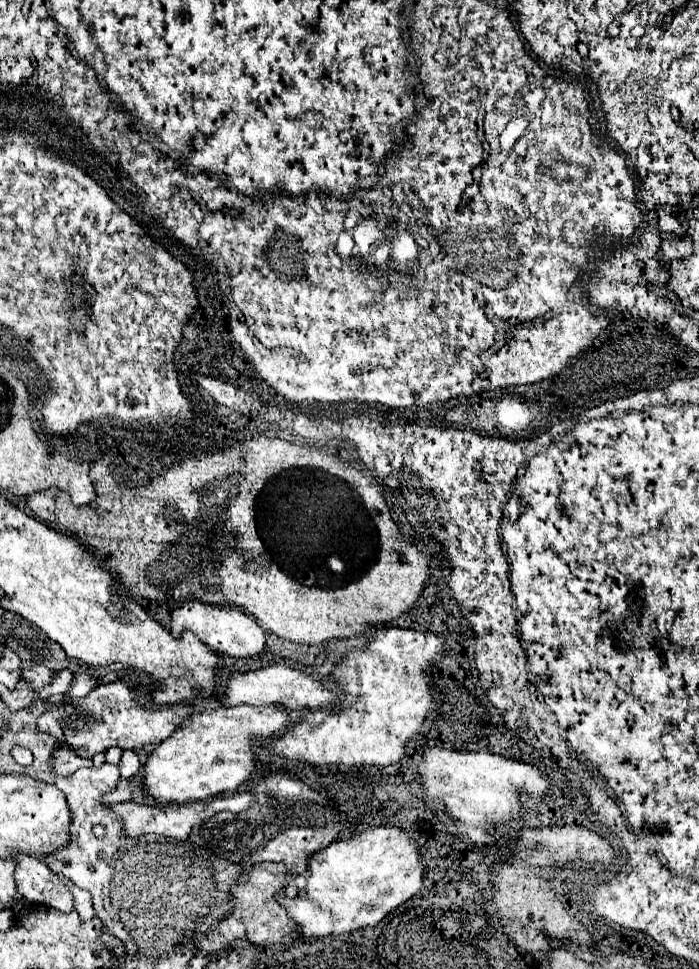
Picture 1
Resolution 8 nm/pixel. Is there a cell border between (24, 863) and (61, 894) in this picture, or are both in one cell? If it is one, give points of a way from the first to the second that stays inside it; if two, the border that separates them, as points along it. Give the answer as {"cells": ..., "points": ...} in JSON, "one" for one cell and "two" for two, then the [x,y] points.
{"cells":"one","points":[[53,879]]}

